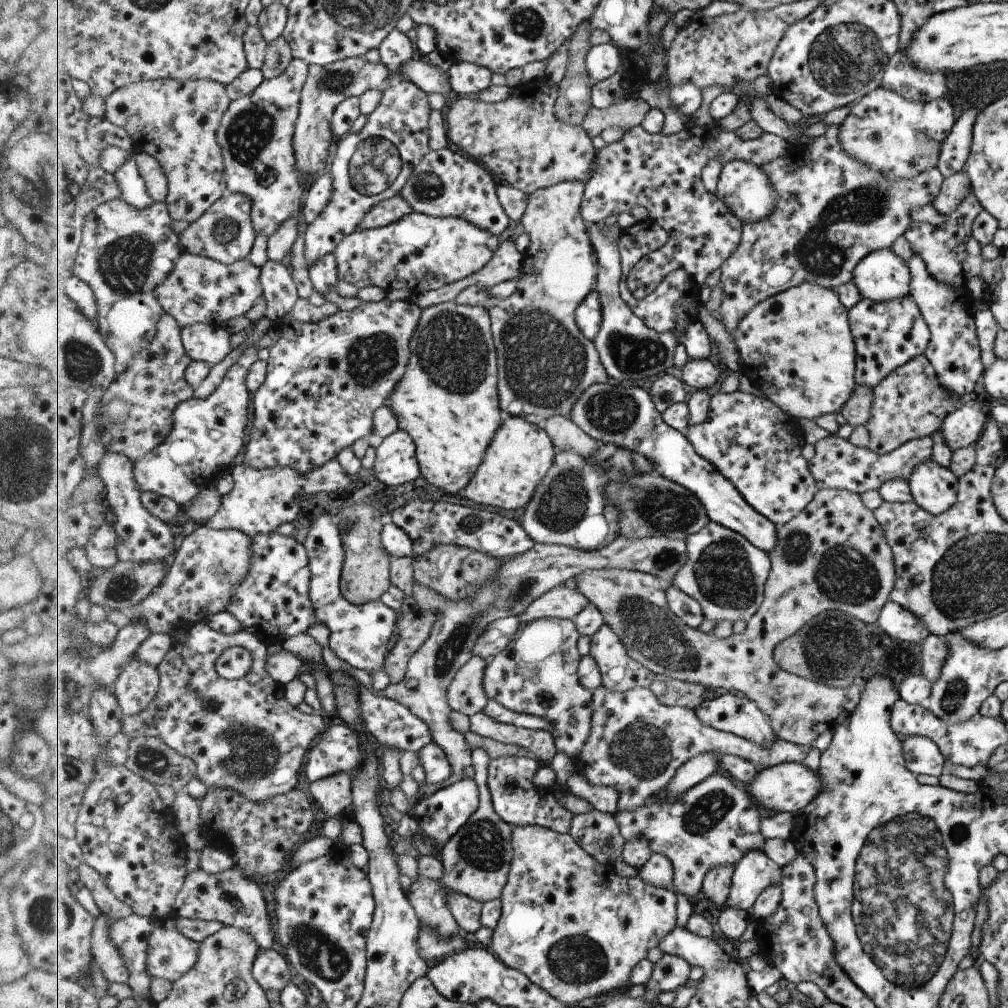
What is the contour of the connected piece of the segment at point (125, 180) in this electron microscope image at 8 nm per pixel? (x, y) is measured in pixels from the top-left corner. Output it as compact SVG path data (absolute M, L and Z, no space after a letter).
M133 155L117 170L115 176L122 190L121 198L129 201L129 204L138 209L146 209L154 203Z

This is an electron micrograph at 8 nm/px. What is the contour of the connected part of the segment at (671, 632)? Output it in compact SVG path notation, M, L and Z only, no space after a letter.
M821 489L815 493L815 498L811 501L811 504L807 506L801 514L798 514L793 520L790 520L785 526L778 529L778 544L775 550L772 550L770 557L772 558L772 571L769 580L766 584L765 600L761 605L761 608L755 613L755 616L748 622L746 631L741 634L732 634L727 638L719 638L715 633L705 633L701 630L691 628L687 623L683 623L682 620L671 610L671 607L667 604L668 596L666 586L663 584L659 577L654 574L646 573L643 571L629 570L629 569L601 569L601 570L588 570L586 573L581 573L575 578L575 588L579 592L583 593L591 603L595 603L604 614L606 624L618 633L618 636L624 640L628 653L631 658L642 663L649 670L652 670L656 675L667 675L674 679L681 679L688 683L697 683L709 688L726 688L727 690L739 690L744 695L747 695L751 700L754 700L770 718L772 722L773 730L775 730L777 736L800 745L812 745L815 742L815 738L822 732L832 732L838 724L843 724L847 720L847 717L857 708L861 701L862 682L857 682L851 686L838 689L837 687L830 687L824 684L819 684L811 679L783 671L775 662L774 650L780 642L787 640L794 634L797 634L812 618L815 618L817 614L827 612L830 610L844 612L858 618L861 622L869 624L869 622L875 622L878 620L878 616L881 607L886 603L888 594L891 592L892 586L895 580L894 562L892 559L892 552L889 545L884 539L882 530L880 529L877 519L874 517L874 511L867 509L859 499L859 494L845 490L845 489Z

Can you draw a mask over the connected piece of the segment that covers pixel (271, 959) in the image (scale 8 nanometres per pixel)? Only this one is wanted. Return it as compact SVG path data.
M262 950L254 964L254 976L264 990L280 993L291 984L295 973L286 956L275 950Z

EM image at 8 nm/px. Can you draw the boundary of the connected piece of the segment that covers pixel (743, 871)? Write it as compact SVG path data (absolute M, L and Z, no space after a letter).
M763 850L751 851L746 853L743 860L735 866L734 877L732 880L731 892L728 898L727 906L751 910L762 892L770 886L779 885L782 882L783 869L772 858L767 856Z

